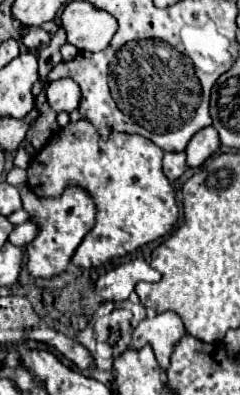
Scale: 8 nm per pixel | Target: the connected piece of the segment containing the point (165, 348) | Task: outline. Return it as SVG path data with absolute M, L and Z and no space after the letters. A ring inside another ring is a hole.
M165 311L165 313L157 313L153 319L143 319L135 327L131 347L139 349L143 345L151 345L159 361L159 367L167 369L171 353L183 335L185 335L185 327L179 315L173 311Z

